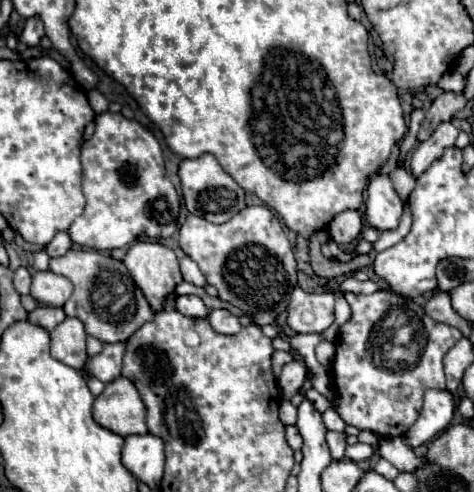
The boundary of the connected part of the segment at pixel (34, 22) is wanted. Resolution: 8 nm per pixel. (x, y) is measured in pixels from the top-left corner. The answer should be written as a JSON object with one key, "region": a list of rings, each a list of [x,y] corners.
{"region":[[[39,16],[29,18],[29,20],[25,22],[23,32],[19,34],[19,40],[21,40],[21,42],[25,42],[27,46],[39,46],[41,38],[43,38],[43,24],[41,24]]]}

